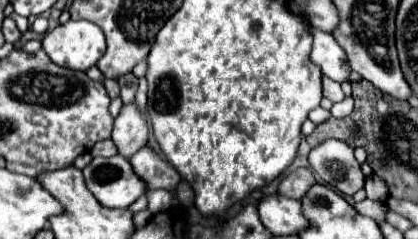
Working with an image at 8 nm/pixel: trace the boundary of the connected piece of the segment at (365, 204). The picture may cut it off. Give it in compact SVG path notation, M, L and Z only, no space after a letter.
M361 201L361 203L355 203L355 209L361 215L367 215L367 217L371 217L377 223L383 223L385 215L389 211L389 207L383 201Z

